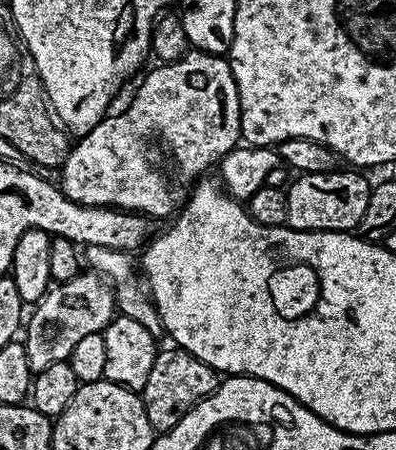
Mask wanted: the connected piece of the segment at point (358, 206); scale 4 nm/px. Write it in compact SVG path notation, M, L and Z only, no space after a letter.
M349 171L353 173L302 173L292 178L285 198L287 199L287 219L285 224L290 229L311 231L312 233L347 233L356 230L357 224L363 219L363 211L367 211L367 199L371 181L364 177L364 172Z

